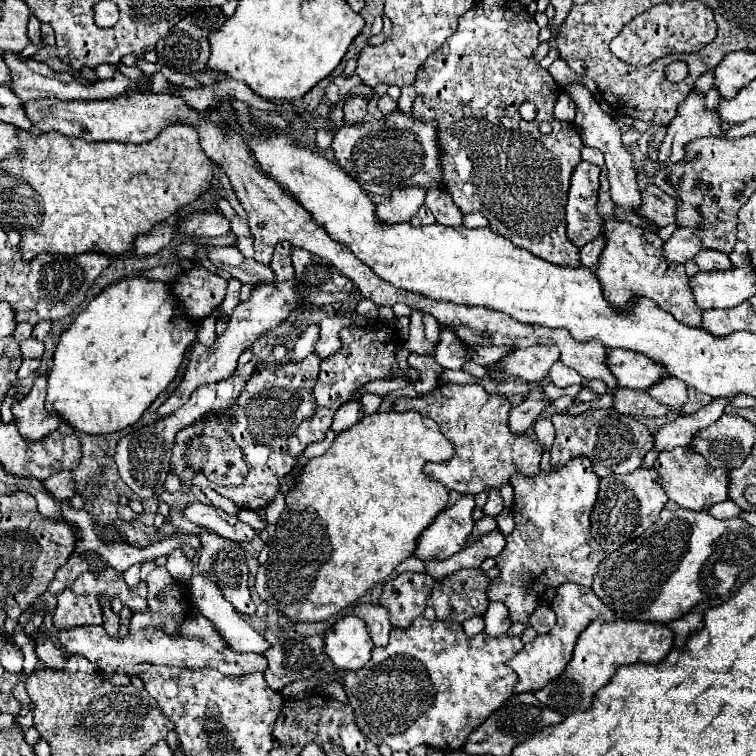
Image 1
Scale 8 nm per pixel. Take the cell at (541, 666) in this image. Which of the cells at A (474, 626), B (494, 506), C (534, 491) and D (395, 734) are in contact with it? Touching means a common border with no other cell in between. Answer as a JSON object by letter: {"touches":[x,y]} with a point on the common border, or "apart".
{"A":"apart","B":"apart","C":{"touches":[574,583]},"D":{"touches":[513,669]}}

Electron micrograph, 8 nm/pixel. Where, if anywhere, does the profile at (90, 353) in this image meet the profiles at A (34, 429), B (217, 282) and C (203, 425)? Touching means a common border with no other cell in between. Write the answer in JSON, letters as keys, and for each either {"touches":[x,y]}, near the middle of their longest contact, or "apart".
{"A":{"touches":[47,407]},"B":{"touches":[180,304]},"C":"apart"}

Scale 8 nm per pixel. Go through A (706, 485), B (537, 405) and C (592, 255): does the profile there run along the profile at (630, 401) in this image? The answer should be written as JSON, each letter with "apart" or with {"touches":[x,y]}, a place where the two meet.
{"A":"apart","B":"apart","C":"apart"}

